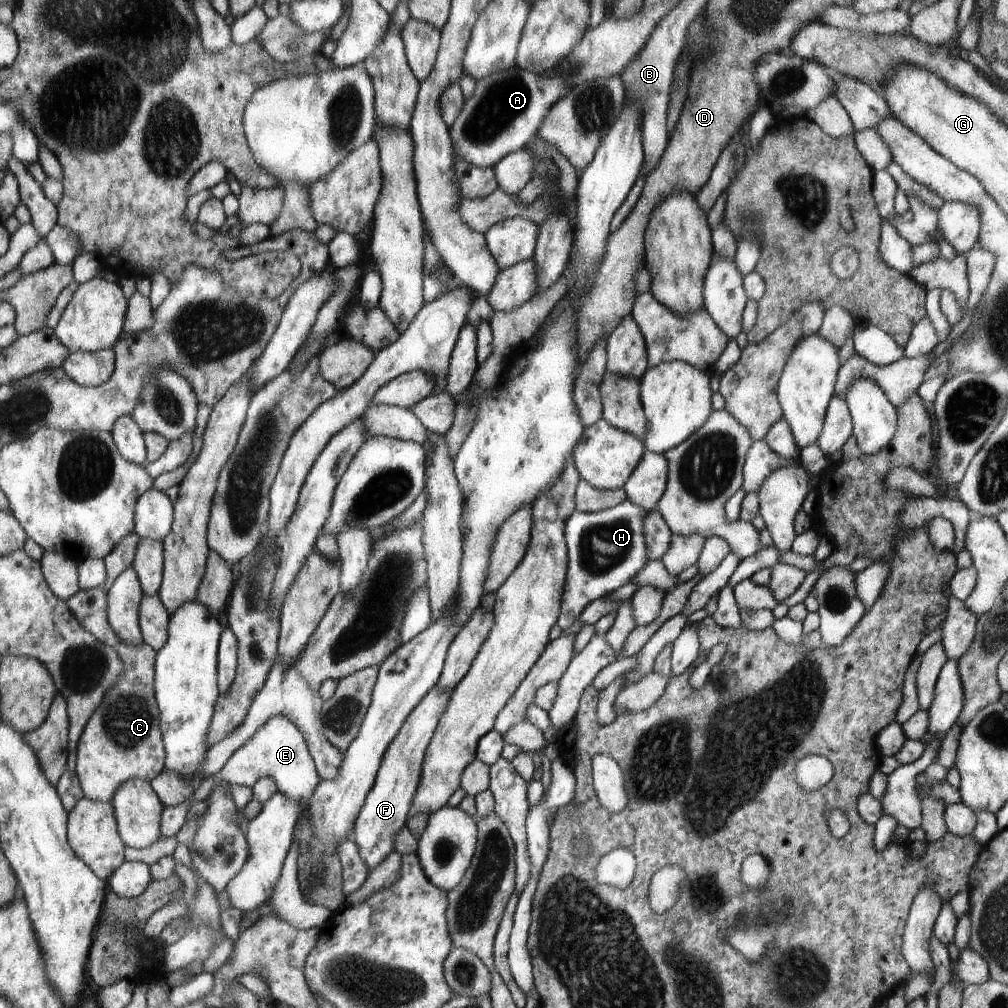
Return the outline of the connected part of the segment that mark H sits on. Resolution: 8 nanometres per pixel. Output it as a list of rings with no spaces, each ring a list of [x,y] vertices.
[[[628,499],[608,510],[595,513],[581,513],[575,510],[570,515],[564,528],[568,548],[568,570],[564,592],[560,596],[560,614],[557,620],[562,630],[568,630],[588,604],[627,585],[648,564],[648,548],[644,542],[646,516],[646,510],[642,510]]]

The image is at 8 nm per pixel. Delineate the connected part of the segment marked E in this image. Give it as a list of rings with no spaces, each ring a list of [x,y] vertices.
[[[282,714],[280,716],[274,716],[270,718],[257,733],[249,738],[234,754],[228,759],[228,762],[224,765],[224,768],[210,776],[210,778],[204,778],[200,788],[192,794],[192,798],[184,800],[182,804],[173,806],[170,808],[164,808],[162,812],[162,820],[160,824],[160,836],[166,836],[166,838],[172,838],[178,834],[178,830],[182,828],[182,825],[186,822],[186,816],[188,816],[188,810],[192,804],[196,802],[202,802],[206,800],[214,786],[220,782],[220,780],[226,780],[230,785],[235,784],[239,786],[248,786],[253,788],[253,784],[256,784],[264,776],[271,776],[278,786],[278,790],[292,802],[296,804],[306,804],[309,802],[309,798],[312,796],[314,789],[321,781],[312,756],[310,756],[310,750],[308,750],[308,744],[302,736],[302,732],[288,720],[284,718]]]

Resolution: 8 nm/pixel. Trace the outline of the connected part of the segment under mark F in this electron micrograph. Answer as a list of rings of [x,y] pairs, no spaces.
[[[438,684],[424,694],[424,698],[408,714],[406,722],[398,730],[384,752],[375,782],[367,794],[356,822],[354,822],[354,842],[368,871],[374,870],[380,862],[394,851],[394,838],[408,820],[416,788],[420,784],[420,766],[424,762],[426,748],[438,726],[440,717],[452,698],[452,690],[442,690]]]

